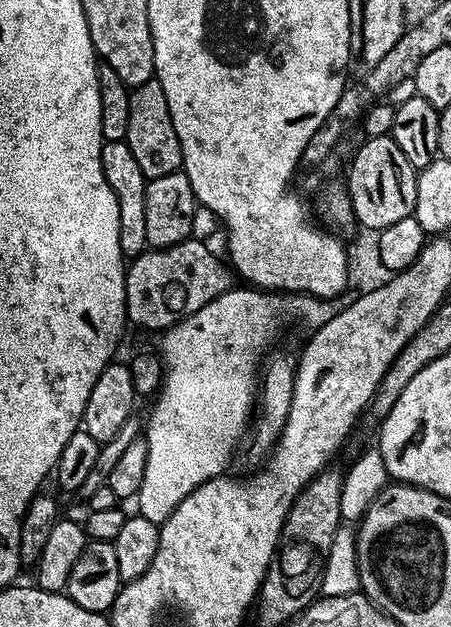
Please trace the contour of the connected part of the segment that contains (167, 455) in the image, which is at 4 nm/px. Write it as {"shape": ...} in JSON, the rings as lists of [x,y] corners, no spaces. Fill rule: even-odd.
{"shape":[[[231,287],[206,303],[198,311],[174,325],[163,334],[159,352],[162,354],[166,376],[155,398],[152,418],[148,421],[148,454],[146,455],[146,475],[142,475],[138,502],[139,516],[150,519],[157,527],[163,525],[167,517],[202,483],[211,481],[225,472],[236,436],[245,432],[246,422],[254,409],[254,381],[252,372],[256,369],[256,357],[264,353],[264,348],[272,341],[276,328],[284,316],[297,317],[311,327],[319,327],[338,315],[342,305],[336,299],[321,299],[307,295],[277,295],[272,291],[261,291],[255,287]]]}

